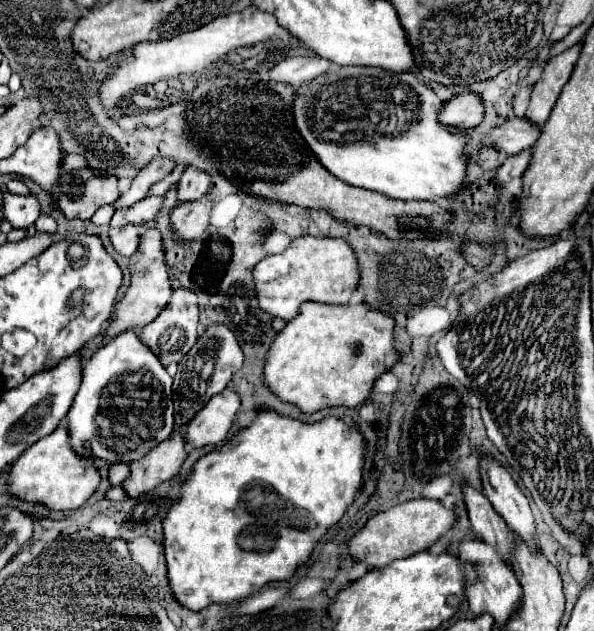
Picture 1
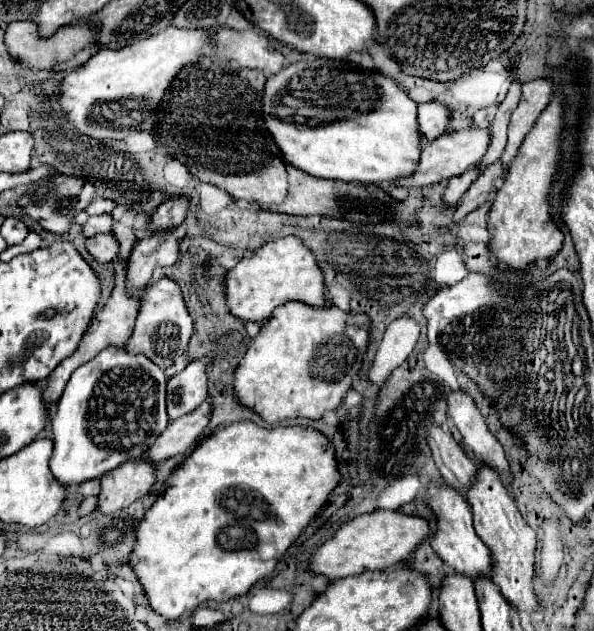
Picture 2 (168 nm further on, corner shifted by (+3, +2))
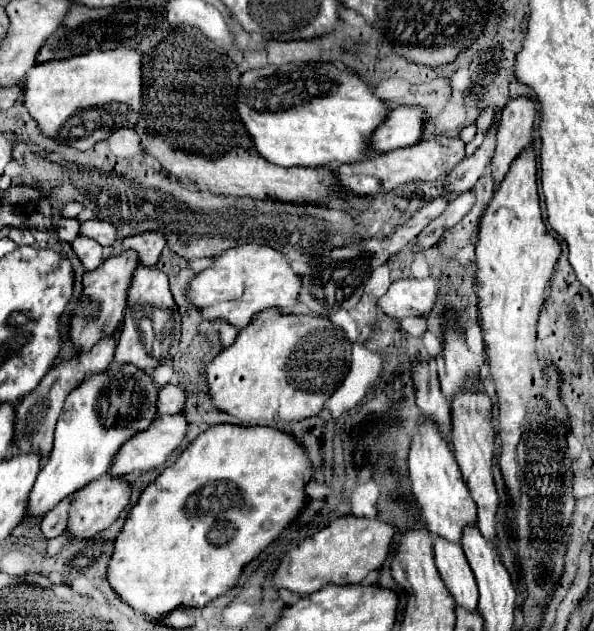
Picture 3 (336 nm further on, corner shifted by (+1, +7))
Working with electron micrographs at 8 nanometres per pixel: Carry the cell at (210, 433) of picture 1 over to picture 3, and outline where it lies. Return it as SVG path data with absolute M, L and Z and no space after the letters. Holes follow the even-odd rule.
M171 414L171 416L157 416L145 432L139 432L139 436L133 436L133 440L127 440L123 448L119 448L119 456L115 456L115 464L111 464L111 476L129 476L133 472L143 472L149 468L163 466L167 456L183 442L187 432L187 420L183 414Z

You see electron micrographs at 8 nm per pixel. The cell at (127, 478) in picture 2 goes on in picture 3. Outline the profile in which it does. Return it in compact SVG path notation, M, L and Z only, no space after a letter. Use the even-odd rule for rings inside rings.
M101 476L99 480L87 484L79 492L71 494L71 506L69 506L69 520L67 520L67 532L71 540L83 540L89 536L95 536L97 532L109 528L119 514L129 504L131 488L125 478L113 478L113 476Z

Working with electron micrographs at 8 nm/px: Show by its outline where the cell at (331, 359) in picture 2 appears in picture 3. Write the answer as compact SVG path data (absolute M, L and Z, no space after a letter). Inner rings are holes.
M267 310L253 318L245 328L239 330L235 342L223 348L205 368L205 378L209 384L211 400L215 408L237 416L243 424L261 422L299 422L317 416L331 394L339 388L339 382L349 372L351 344L337 338L339 350L331 352L331 322L321 316L311 314L281 314L279 310Z

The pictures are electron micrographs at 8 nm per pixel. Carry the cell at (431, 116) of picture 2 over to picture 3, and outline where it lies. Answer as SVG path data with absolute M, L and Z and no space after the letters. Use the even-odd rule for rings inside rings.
M397 106L387 114L371 138L371 152L391 152L395 148L413 146L421 140L425 112L419 106Z

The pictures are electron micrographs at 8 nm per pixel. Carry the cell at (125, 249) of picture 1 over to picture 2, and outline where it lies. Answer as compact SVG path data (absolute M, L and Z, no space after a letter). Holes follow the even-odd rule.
M113 233L93 235L87 239L87 249L99 263L107 263L117 257L119 241L117 241L117 237L113 237Z

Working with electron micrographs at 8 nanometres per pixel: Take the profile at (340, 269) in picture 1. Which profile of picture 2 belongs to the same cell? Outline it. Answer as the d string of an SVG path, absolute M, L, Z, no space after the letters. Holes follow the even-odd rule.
M295 235L263 243L253 257L243 257L225 277L227 301L233 315L247 321L267 321L273 311L289 301L303 301L311 307L325 305L325 275L313 251Z

